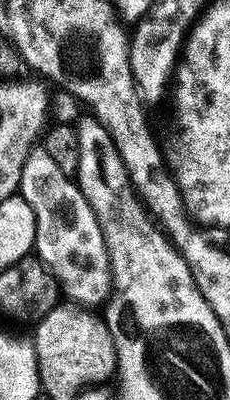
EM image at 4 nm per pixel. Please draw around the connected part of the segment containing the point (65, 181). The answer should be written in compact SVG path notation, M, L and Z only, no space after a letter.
M43 145L33 147L22 165L19 195L34 209L36 222L35 258L44 264L53 280L65 291L73 304L96 309L107 304L114 288L112 262L102 237L102 229L94 217L94 209L82 197L80 186L50 157Z

